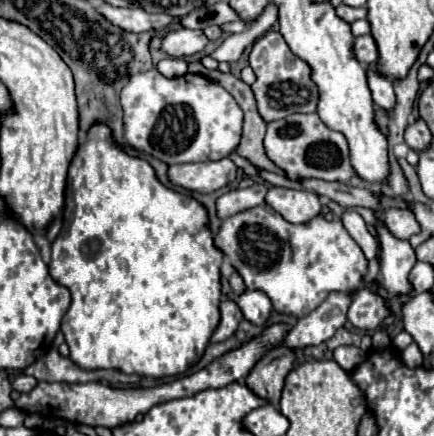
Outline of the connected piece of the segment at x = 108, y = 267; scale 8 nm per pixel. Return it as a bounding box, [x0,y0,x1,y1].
[49,122,223,378]

